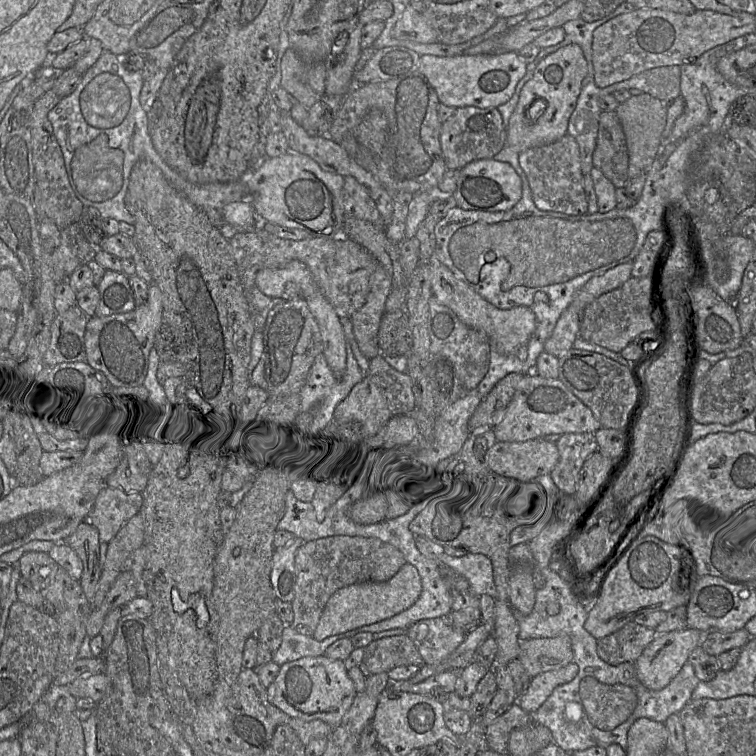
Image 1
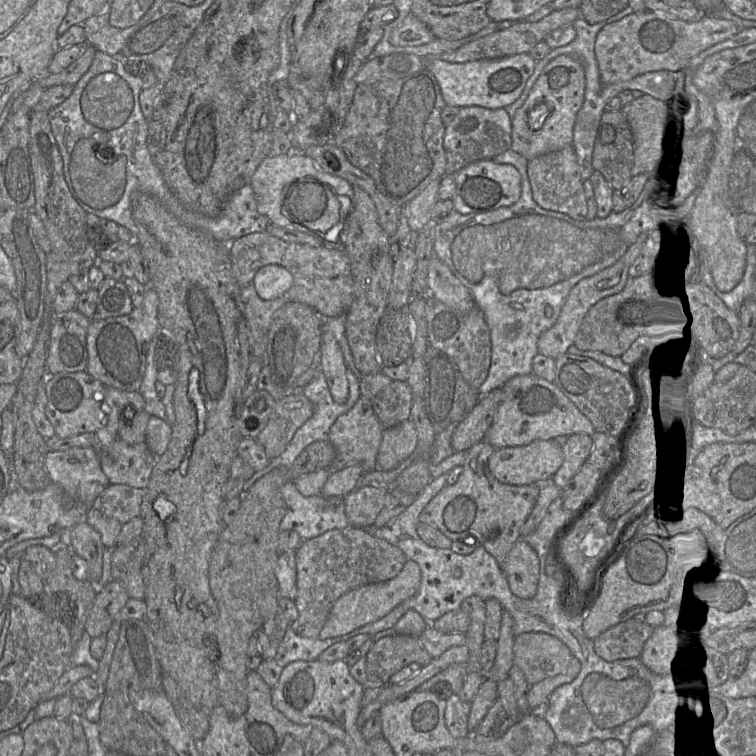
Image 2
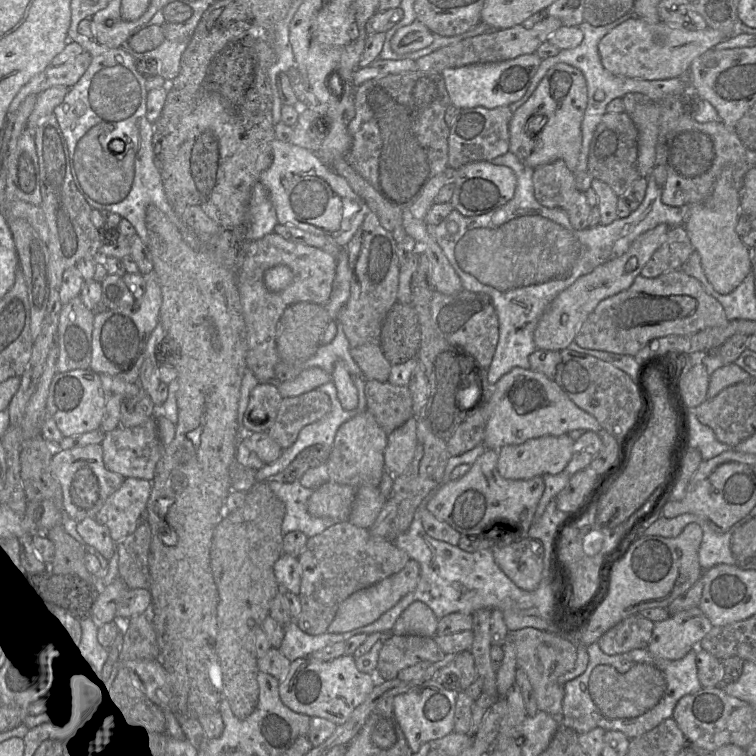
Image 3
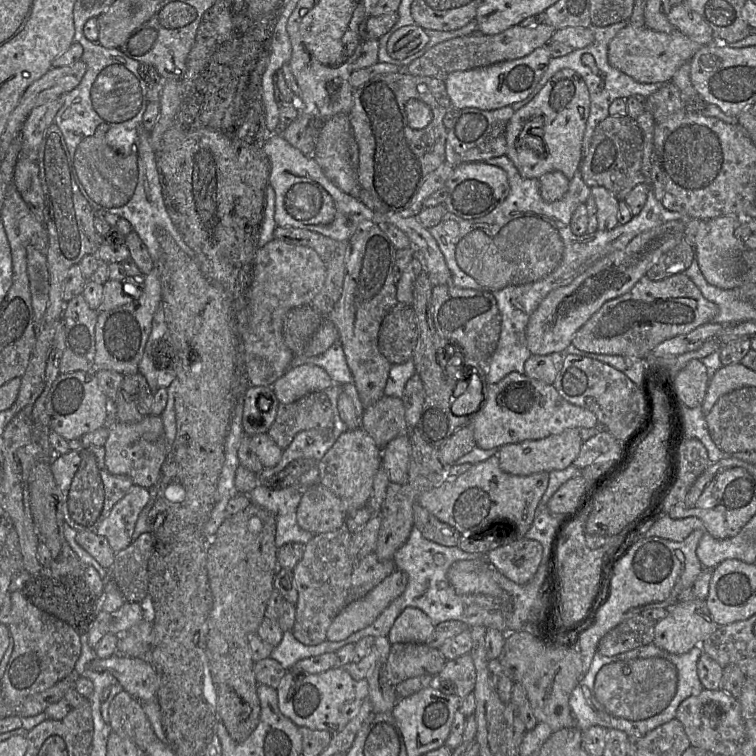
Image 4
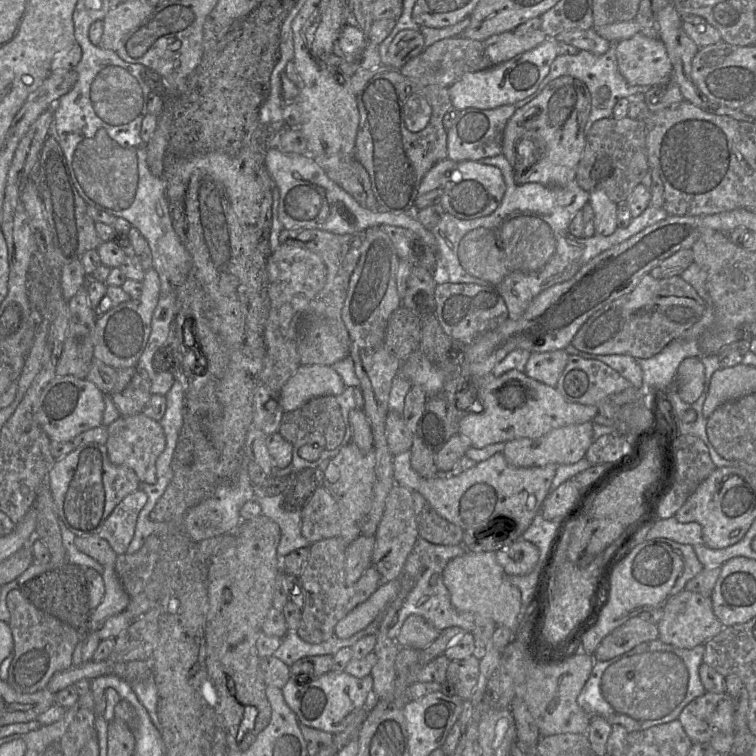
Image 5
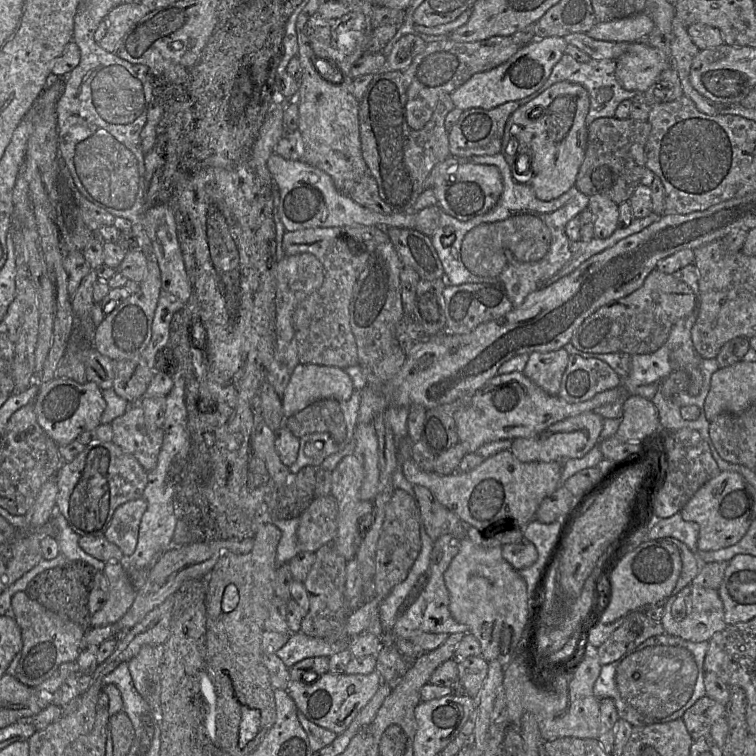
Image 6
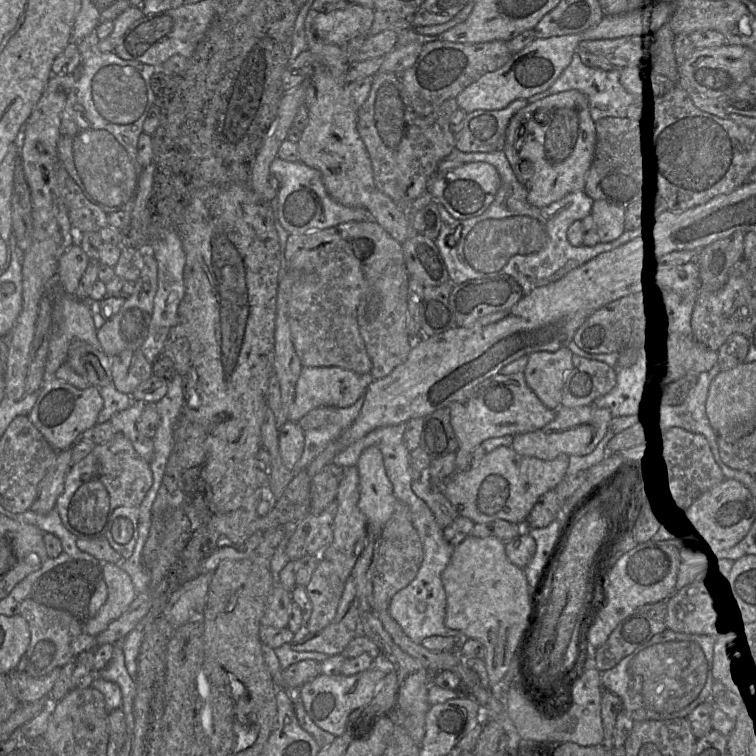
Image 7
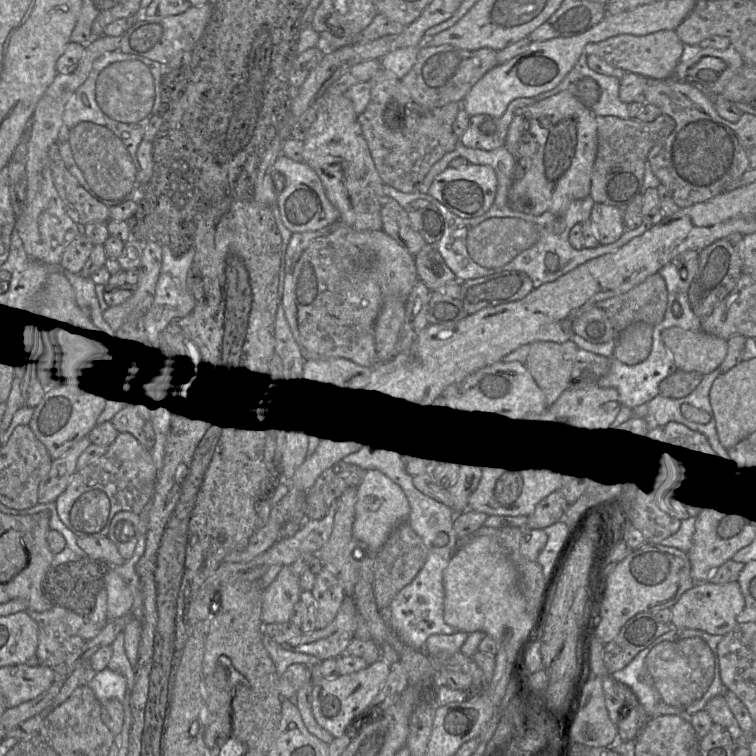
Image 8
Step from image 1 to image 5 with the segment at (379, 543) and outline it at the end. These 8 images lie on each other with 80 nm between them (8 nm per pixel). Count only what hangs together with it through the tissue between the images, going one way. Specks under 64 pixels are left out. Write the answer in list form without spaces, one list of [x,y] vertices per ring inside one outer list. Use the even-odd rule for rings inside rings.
[[[340,537],[315,542],[309,546],[308,562],[299,576],[305,598],[301,620],[296,630],[299,637],[310,644],[320,644],[334,635],[336,624],[356,606],[366,601],[381,585],[379,572],[370,565],[353,585],[345,581],[347,546]]]

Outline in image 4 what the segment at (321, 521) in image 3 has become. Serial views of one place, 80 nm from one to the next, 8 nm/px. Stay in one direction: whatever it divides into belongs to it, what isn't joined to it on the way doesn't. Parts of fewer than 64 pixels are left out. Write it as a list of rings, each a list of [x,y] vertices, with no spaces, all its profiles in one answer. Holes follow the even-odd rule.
[[[258,485],[248,495],[251,501],[272,512],[276,517],[276,546],[279,549],[291,542],[307,544],[315,535],[302,529],[297,520],[302,489],[288,487],[274,490],[265,485]]]

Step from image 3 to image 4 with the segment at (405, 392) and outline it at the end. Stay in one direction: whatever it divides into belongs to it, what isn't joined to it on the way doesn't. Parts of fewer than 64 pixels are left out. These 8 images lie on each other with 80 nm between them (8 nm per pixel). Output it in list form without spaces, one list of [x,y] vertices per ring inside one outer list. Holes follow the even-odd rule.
[[[384,395],[365,408],[361,427],[374,438],[381,450],[392,439],[409,433],[402,398]]]

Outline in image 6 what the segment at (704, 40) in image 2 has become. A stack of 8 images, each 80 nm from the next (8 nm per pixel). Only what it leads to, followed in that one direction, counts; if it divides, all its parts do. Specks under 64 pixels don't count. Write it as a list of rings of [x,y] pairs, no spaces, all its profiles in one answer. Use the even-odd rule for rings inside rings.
[[[645,40],[630,43],[616,60],[615,75],[626,90],[646,92],[668,66],[661,52]]]

